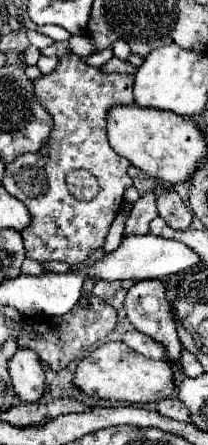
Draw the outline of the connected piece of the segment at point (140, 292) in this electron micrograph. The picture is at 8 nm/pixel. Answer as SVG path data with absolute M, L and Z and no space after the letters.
M140 280L140 282L136 282L126 294L124 308L126 308L126 314L128 314L130 322L134 324L134 328L142 334L148 334L152 340L160 342L166 350L166 360L170 364L176 364L180 360L182 346L180 346L178 336L176 336L174 318L170 314L170 304L166 302L166 290L164 290L162 282L160 280Z

